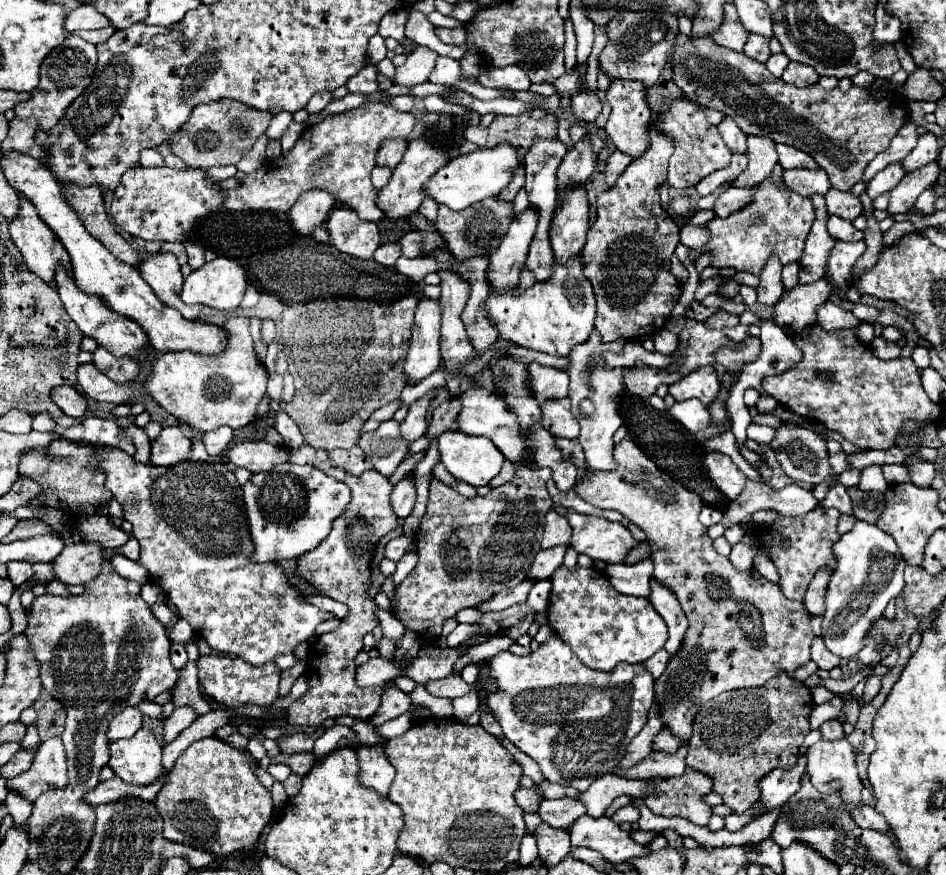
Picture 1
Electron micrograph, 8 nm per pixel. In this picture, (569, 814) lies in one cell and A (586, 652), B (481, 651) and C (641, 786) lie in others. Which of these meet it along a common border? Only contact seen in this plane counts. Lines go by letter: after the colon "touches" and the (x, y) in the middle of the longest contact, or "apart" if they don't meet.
A: apart
B: apart
C: touches (583, 804)

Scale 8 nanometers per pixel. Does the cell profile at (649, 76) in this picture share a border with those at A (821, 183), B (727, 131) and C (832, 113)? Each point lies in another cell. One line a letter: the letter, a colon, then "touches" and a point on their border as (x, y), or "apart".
A: apart
B: apart
C: touches (669, 53)

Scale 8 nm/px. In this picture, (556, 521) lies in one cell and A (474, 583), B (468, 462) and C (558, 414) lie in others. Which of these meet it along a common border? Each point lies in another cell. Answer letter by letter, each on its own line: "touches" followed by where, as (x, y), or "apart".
A: touches (543, 527)
B: apart
C: apart

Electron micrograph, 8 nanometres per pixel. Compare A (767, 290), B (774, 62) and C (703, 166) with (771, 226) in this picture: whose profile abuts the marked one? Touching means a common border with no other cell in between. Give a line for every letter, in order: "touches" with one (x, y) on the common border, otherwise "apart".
A: touches (768, 260)
B: apart
C: apart

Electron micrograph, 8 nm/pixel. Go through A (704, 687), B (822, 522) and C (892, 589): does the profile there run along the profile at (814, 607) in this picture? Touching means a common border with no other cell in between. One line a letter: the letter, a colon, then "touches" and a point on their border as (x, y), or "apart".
A: touches (806, 609)
B: touches (812, 578)
C: touches (825, 591)

